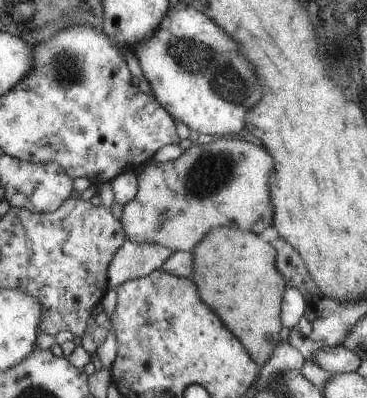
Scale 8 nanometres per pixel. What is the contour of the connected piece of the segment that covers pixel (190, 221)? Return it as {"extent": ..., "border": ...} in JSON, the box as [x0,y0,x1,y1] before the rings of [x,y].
{"extent":[120,136,272,251],"border":[[[218,136],[214,137],[213,141],[205,144],[192,143],[192,145],[183,150],[176,159],[171,159],[164,163],[154,162],[153,159],[150,159],[150,161],[145,165],[145,169],[142,168],[138,173],[136,173],[137,194],[129,202],[126,202],[123,205],[121,211],[120,220],[123,231],[125,232],[125,237],[134,243],[156,244],[172,251],[190,251],[198,242],[201,241],[210,229],[216,226],[238,228],[239,230],[253,232],[258,235],[264,231],[266,227],[272,225],[272,219],[270,219],[272,209],[270,209],[270,197],[268,197],[268,195],[270,195],[270,181],[268,181],[270,171],[272,171],[272,157],[270,157],[270,155],[268,155],[268,151],[264,151],[262,147],[254,147],[254,145],[250,145],[250,139],[248,139],[247,136],[245,136],[242,141],[240,141],[240,136],[234,138]]]}

